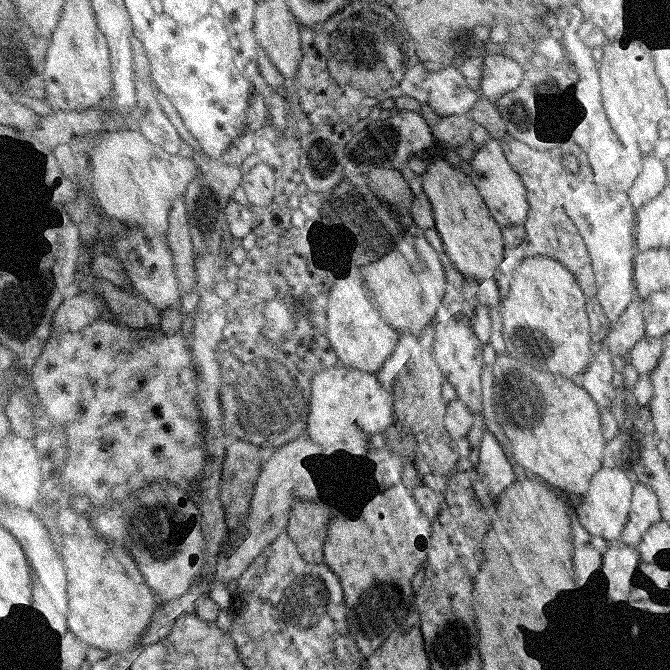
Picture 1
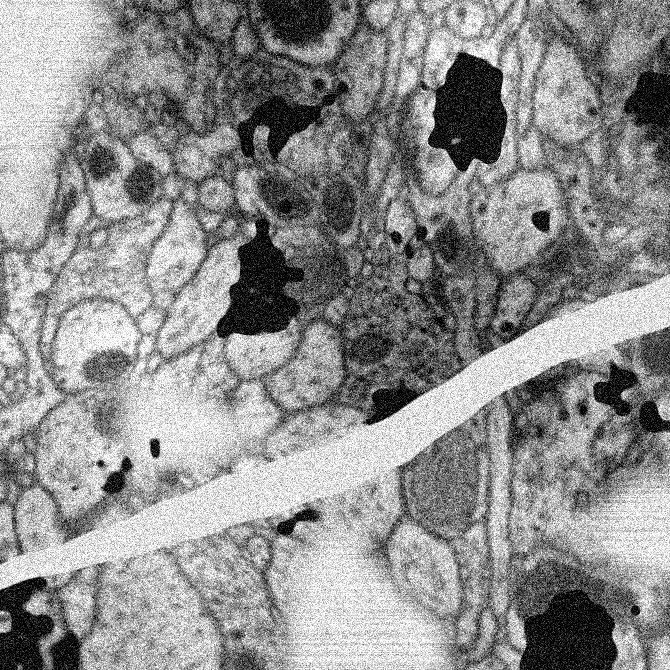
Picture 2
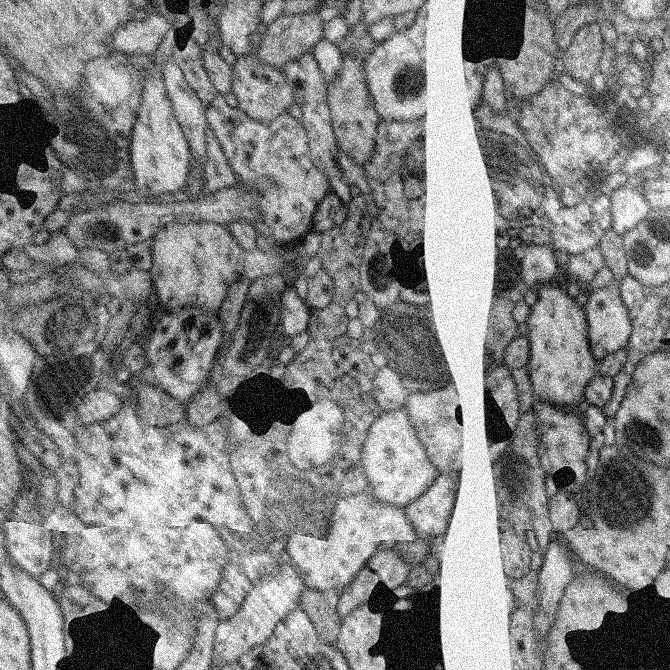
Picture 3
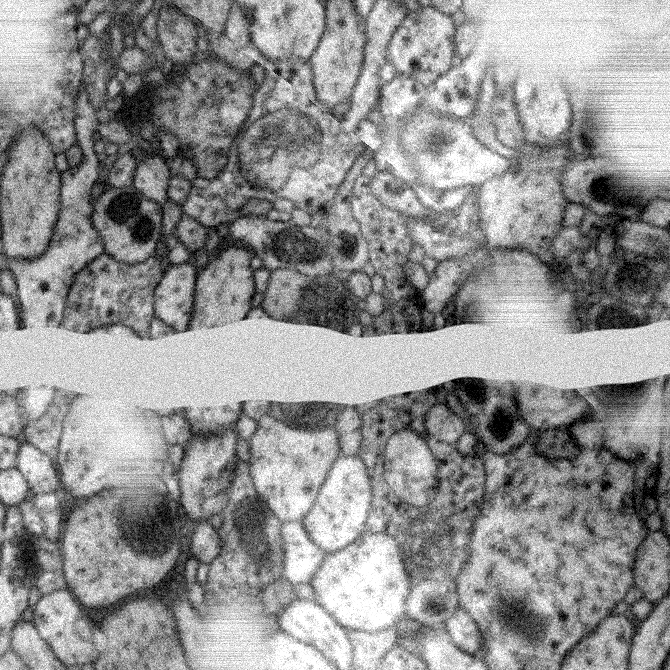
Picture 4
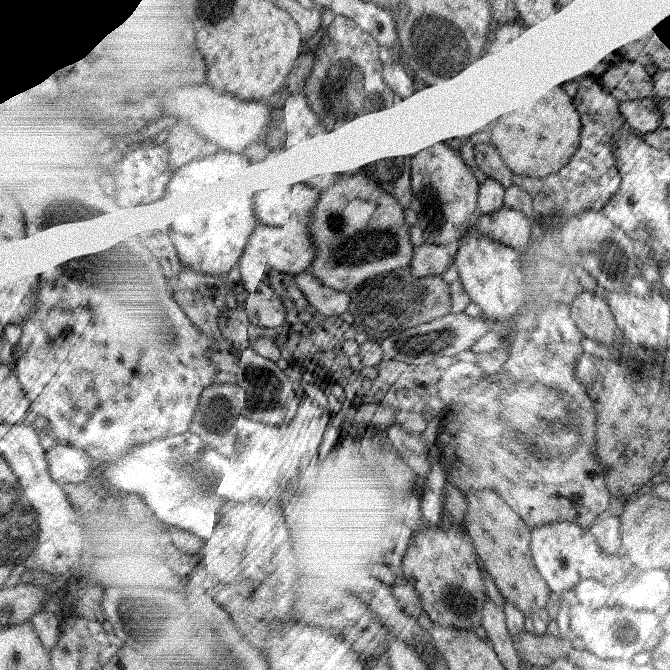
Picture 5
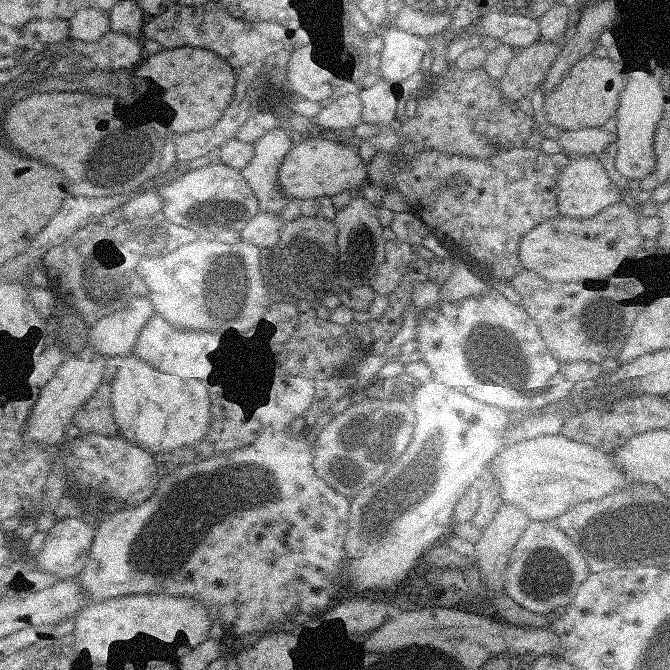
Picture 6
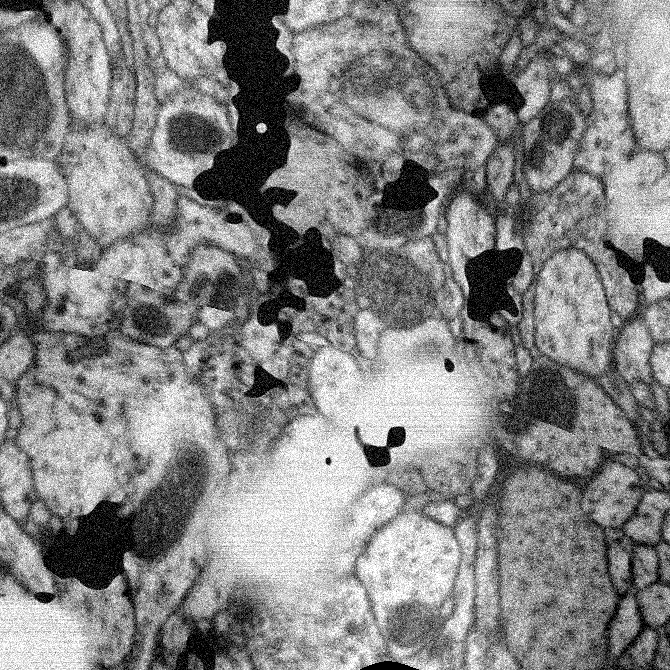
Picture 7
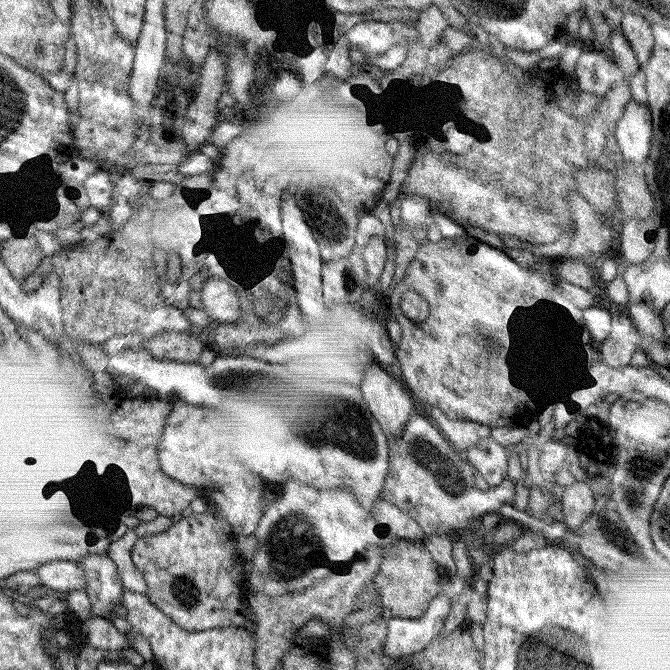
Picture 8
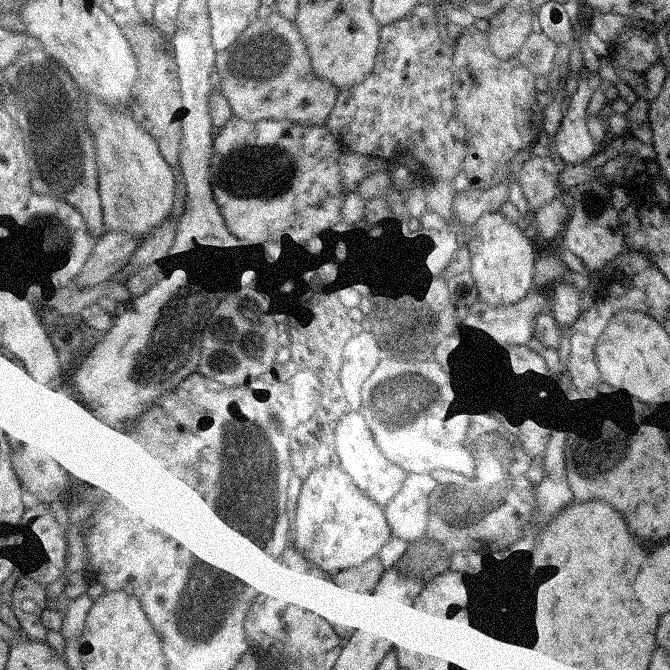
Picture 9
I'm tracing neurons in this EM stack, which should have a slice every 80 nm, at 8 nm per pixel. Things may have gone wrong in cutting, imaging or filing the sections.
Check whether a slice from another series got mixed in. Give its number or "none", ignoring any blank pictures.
8

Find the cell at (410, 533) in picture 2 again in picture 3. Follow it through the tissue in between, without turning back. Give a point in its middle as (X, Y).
(267, 603)

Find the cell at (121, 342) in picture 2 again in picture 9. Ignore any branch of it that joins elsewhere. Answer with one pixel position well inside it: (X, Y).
(637, 356)

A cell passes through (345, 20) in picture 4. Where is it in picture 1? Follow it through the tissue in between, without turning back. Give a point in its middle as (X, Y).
(276, 31)

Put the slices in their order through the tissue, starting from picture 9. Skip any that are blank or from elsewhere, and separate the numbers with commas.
9, 6, 5, 7, 4, 3, 1, 2

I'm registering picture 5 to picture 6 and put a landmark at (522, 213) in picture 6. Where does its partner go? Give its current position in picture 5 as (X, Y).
(530, 497)

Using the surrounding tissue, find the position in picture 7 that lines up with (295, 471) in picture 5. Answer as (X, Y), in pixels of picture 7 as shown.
(176, 211)

